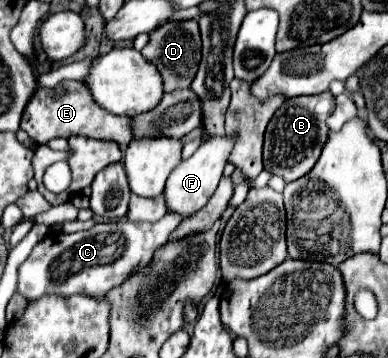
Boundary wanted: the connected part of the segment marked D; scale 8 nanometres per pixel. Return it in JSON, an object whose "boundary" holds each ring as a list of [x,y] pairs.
{"boundary":[[[189,20],[189,24],[163,24],[163,28],[151,32],[147,46],[141,50],[145,60],[155,64],[163,76],[165,92],[175,88],[189,88],[201,60],[201,34],[197,20]]]}

